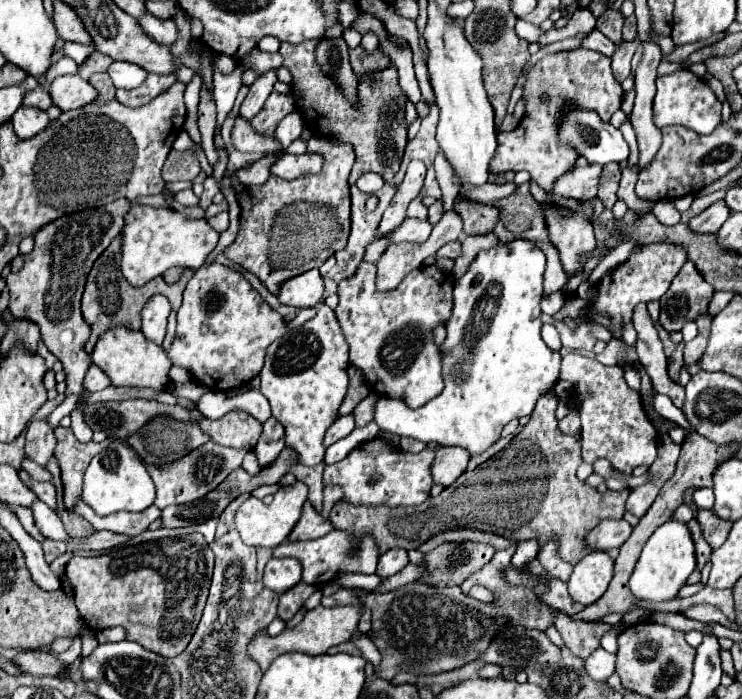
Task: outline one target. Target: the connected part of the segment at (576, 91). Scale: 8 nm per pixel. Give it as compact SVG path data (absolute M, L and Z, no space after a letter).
M562 50L546 54L540 62L526 70L524 82L524 100L526 100L526 116L520 120L520 126L512 132L498 134L498 150L492 162L492 172L518 172L528 170L532 180L550 192L552 182L560 178L560 174L572 170L578 154L566 146L560 146L556 140L556 122L562 110L562 104L576 102L582 108L596 110L602 120L610 120L610 116L622 104L622 84L612 74L612 58L586 50Z

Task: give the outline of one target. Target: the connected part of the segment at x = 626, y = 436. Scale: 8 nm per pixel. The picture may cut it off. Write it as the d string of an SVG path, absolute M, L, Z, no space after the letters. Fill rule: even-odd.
M566 354L562 358L560 380L574 384L574 406L582 420L582 458L584 462L594 462L596 458L606 458L614 468L626 472L638 464L650 466L656 460L658 432L652 426L638 390L630 388L624 378L624 368L604 366L596 358L586 358L582 354Z

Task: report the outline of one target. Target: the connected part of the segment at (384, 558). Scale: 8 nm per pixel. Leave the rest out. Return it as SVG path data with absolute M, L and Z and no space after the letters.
M392 548L392 550L388 550L386 554L380 556L376 574L382 576L382 578L384 576L392 576L392 574L400 572L406 564L408 564L408 552L402 550L402 548Z

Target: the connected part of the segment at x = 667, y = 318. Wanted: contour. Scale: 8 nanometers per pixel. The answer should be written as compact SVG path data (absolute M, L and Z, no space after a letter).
M686 262L668 292L660 298L660 324L668 332L680 330L684 322L694 320L700 312L706 312L712 294L714 288L704 282L692 262Z

